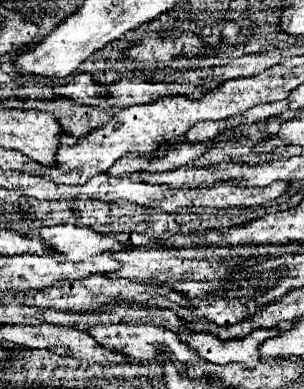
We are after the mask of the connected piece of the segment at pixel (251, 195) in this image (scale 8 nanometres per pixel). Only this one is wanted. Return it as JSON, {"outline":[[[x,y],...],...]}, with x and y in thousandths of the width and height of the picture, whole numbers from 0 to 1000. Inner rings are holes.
{"outline":[[[895,468],[875,483],[789,483],[757,473],[724,473],[691,483],[691,530],[704,535],[770,535],[770,530],[855,530],[888,514],[908,514],[947,494],[947,468]]]}

